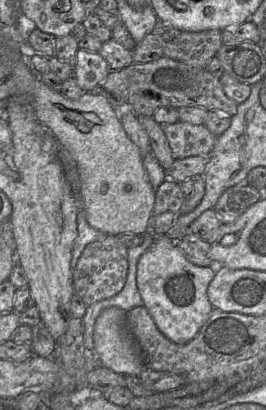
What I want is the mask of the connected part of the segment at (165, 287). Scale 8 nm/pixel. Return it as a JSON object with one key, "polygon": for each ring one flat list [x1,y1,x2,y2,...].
{"polygon":[[167,211,155,218,151,216,151,228,149,231,152,231,152,233,153,230,156,231,156,235,151,246,139,258,137,264,137,287,143,300,143,305,159,330,172,342,183,345,190,342,197,335,213,310,213,306,207,297,207,288,216,273,210,267,200,267,188,261,178,248,178,243,181,240,171,240,166,235,179,215,178,213]]}

